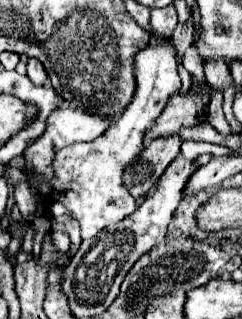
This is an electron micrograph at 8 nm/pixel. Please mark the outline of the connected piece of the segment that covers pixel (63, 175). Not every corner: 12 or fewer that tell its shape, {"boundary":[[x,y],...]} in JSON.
{"boundary":[[177,48],[135,56],[137,90],[97,140],[53,160],[51,194],[83,240],[137,210],[123,172],[181,90]]}

